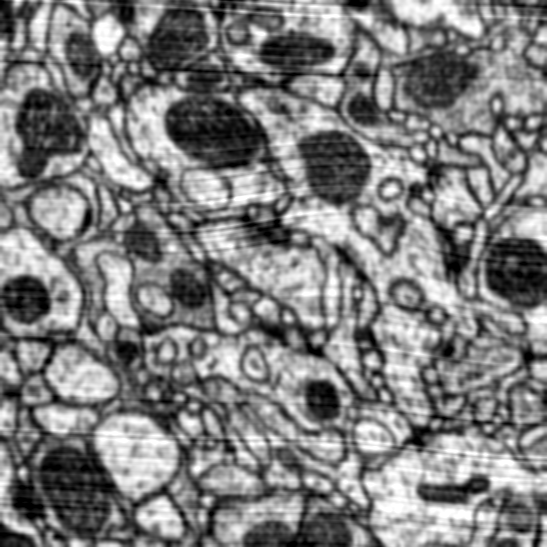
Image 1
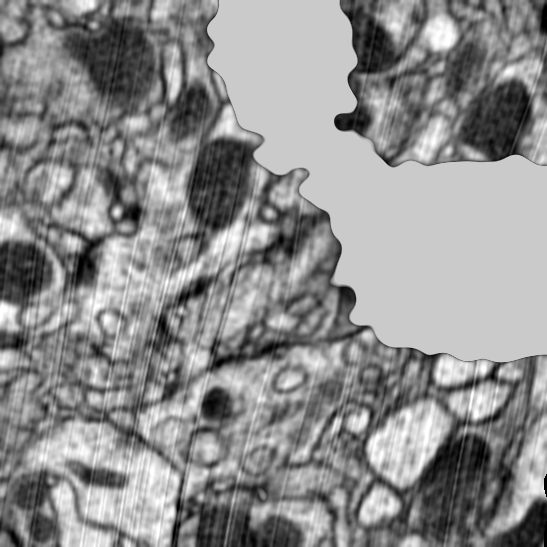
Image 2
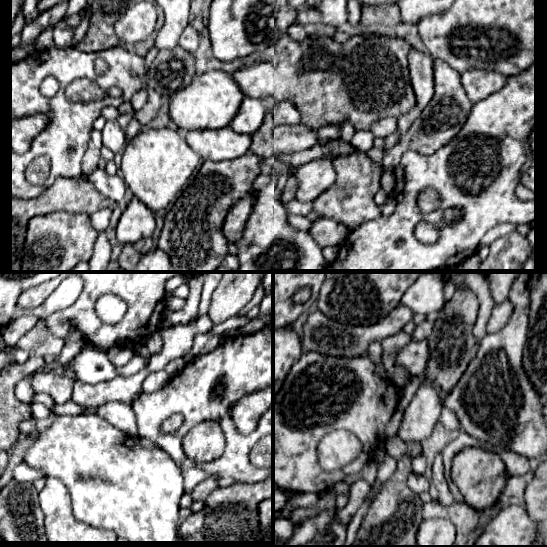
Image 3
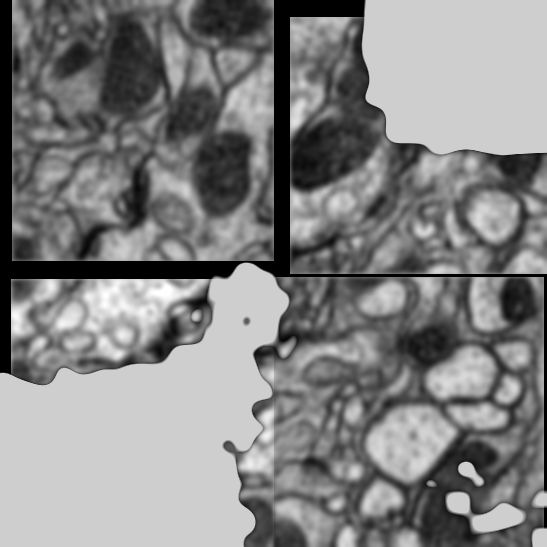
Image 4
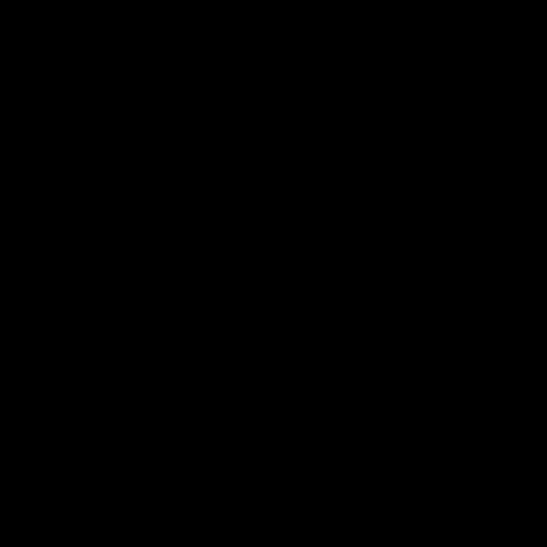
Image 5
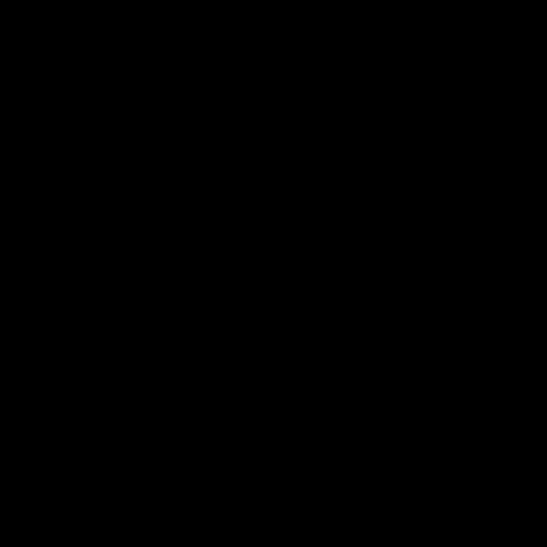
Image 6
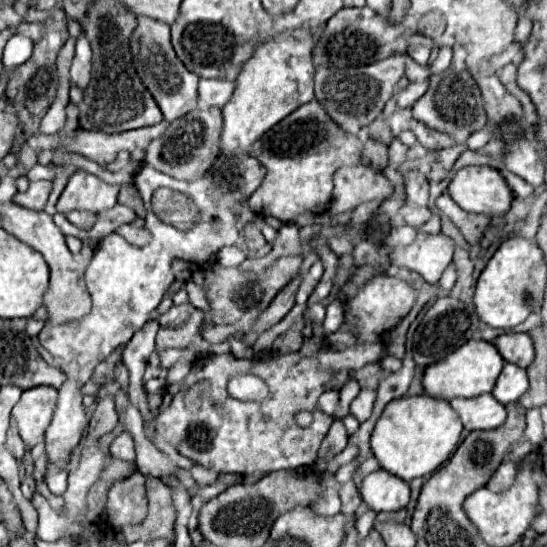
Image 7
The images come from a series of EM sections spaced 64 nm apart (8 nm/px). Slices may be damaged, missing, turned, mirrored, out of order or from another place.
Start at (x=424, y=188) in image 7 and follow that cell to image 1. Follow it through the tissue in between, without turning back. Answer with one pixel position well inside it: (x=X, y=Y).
(x=123, y=224)

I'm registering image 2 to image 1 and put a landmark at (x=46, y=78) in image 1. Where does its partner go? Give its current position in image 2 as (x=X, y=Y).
(x=505, y=73)

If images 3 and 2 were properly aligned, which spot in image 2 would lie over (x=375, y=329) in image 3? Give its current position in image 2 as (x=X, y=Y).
(x=385, y=73)

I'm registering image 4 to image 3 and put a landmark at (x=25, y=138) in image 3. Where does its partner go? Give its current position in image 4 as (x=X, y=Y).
(x=271, y=426)

